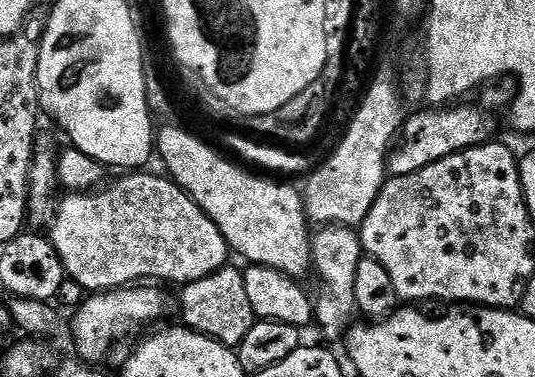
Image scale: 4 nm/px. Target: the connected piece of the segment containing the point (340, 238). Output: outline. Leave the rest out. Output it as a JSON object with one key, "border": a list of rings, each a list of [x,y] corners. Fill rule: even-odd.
{"border":[[[322,225],[313,232],[310,240],[310,258],[313,274],[318,274],[318,296],[313,296],[314,317],[330,335],[341,336],[347,330],[346,319],[356,315],[356,265],[364,257],[362,236],[353,227]]]}

